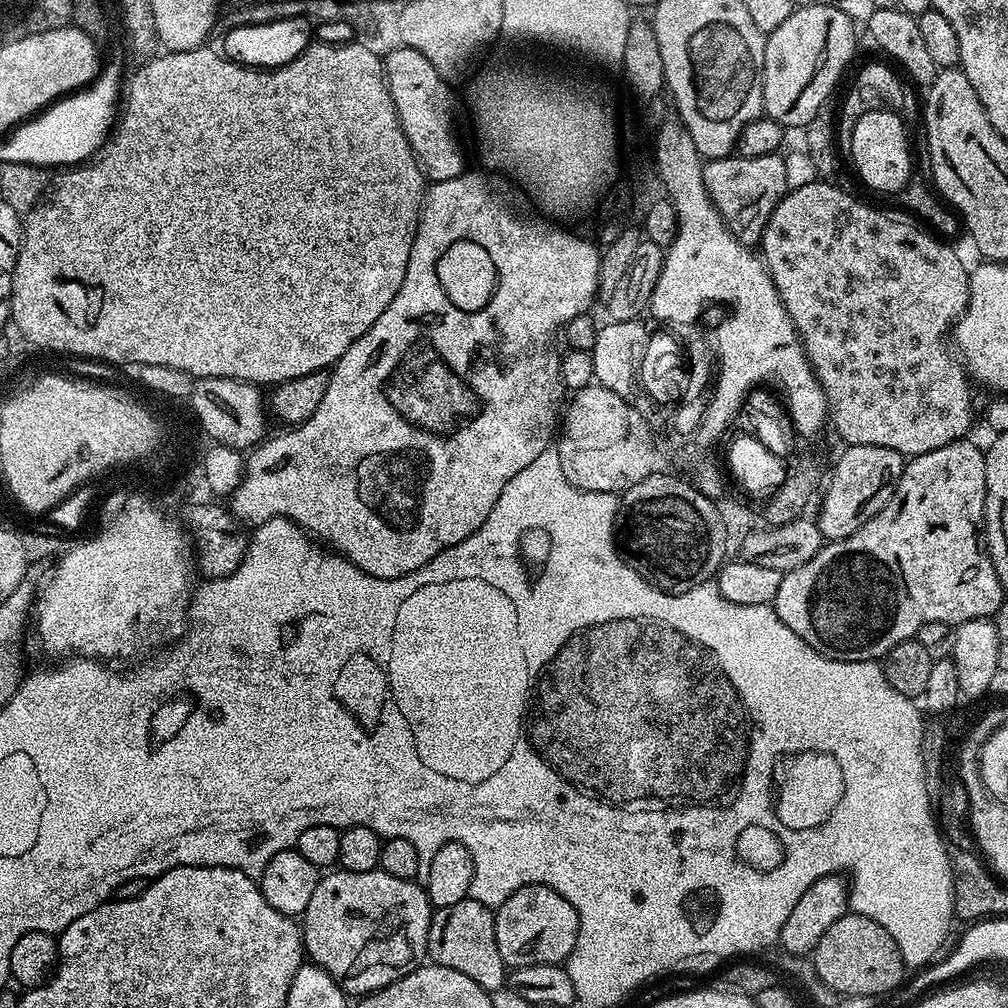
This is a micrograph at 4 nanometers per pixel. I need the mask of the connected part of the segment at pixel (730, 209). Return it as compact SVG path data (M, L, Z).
M733 154L709 160L704 165L704 184L708 187L708 197L714 202L734 238L738 238L742 244L759 245L766 230L766 222L770 222L770 214L784 193L789 191L788 168L782 157L773 154L750 158Z

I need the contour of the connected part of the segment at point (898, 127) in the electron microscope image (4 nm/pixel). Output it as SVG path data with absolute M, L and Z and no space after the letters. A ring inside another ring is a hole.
M871 112L862 114L852 131L850 147L856 172L868 188L876 192L899 194L913 179L912 152L908 149L908 132L901 117L895 112Z

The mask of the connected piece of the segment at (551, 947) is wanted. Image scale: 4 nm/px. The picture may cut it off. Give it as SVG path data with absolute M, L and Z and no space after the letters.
M527 884L514 890L514 894L506 898L506 902L495 908L494 938L498 942L498 954L502 954L502 962L509 969L539 964L563 965L580 941L580 915L576 913L574 906L570 906L570 902L566 902L566 898L562 898L562 894L541 884Z

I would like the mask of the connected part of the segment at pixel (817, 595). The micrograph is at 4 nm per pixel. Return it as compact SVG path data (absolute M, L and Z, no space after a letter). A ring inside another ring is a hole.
M971 439L955 440L953 444L942 446L938 450L930 450L930 454L918 454L911 457L905 463L902 470L902 478L898 478L898 486L890 498L890 502L870 522L866 522L854 534L850 534L844 540L833 540L825 543L810 562L798 566L793 572L781 575L778 594L774 601L774 607L778 618L802 638L814 650L818 650L831 660L875 660L888 655L894 646L913 639L919 633L926 622L942 622L949 626L955 626L971 620L987 620L995 617L1002 605L1006 603L1005 585L1001 584L998 574L992 565L992 558L988 555L985 545L982 543L982 525L984 523L984 499L986 498L986 462L984 452L976 444L971 444Z

